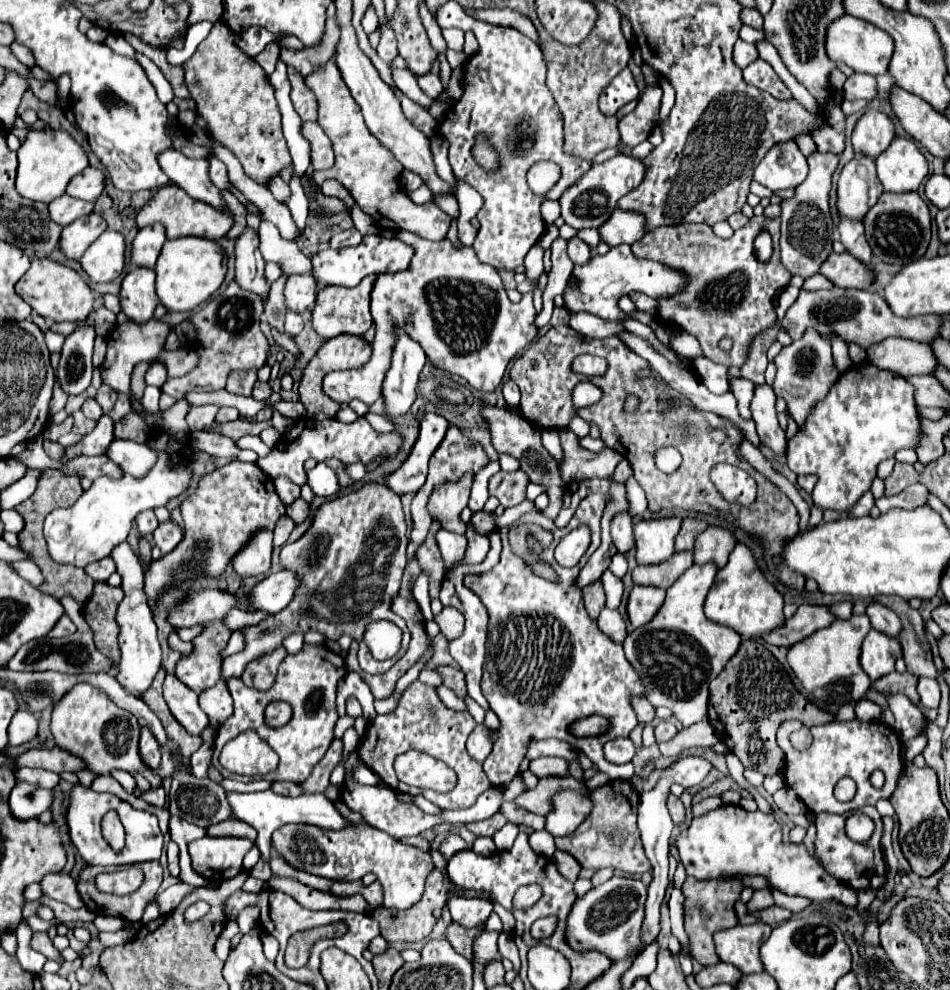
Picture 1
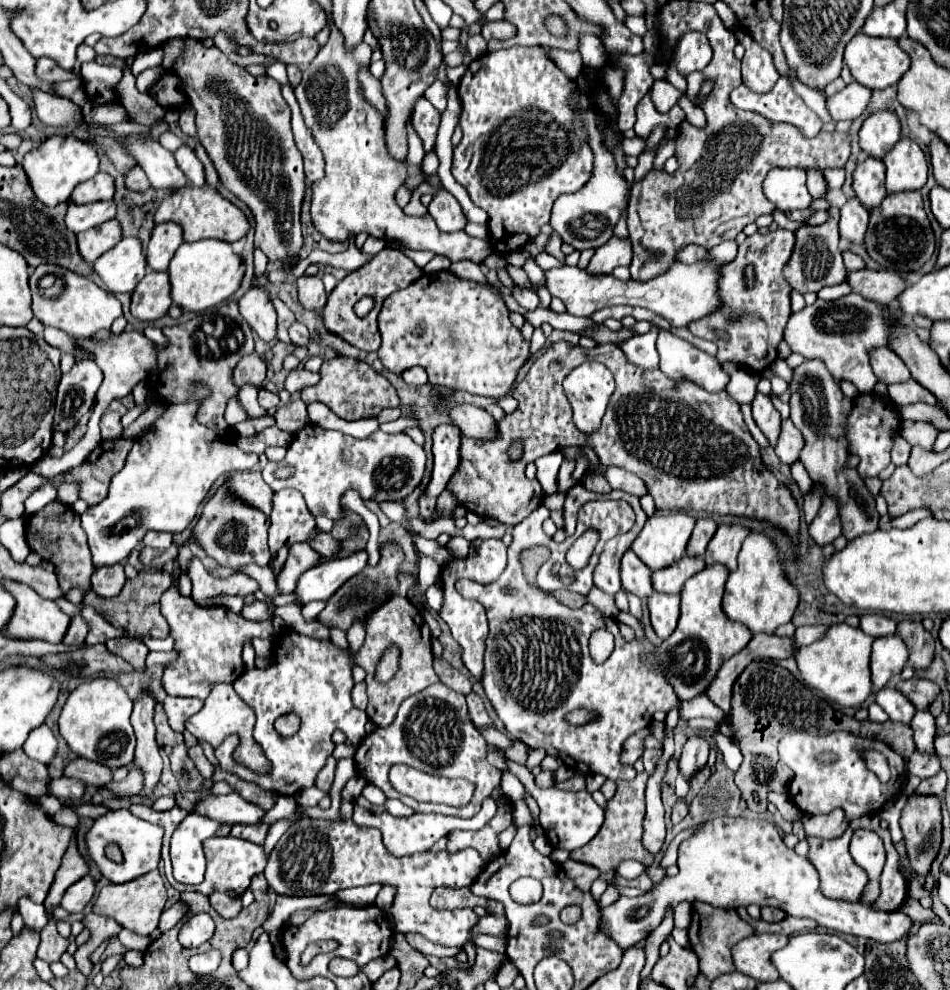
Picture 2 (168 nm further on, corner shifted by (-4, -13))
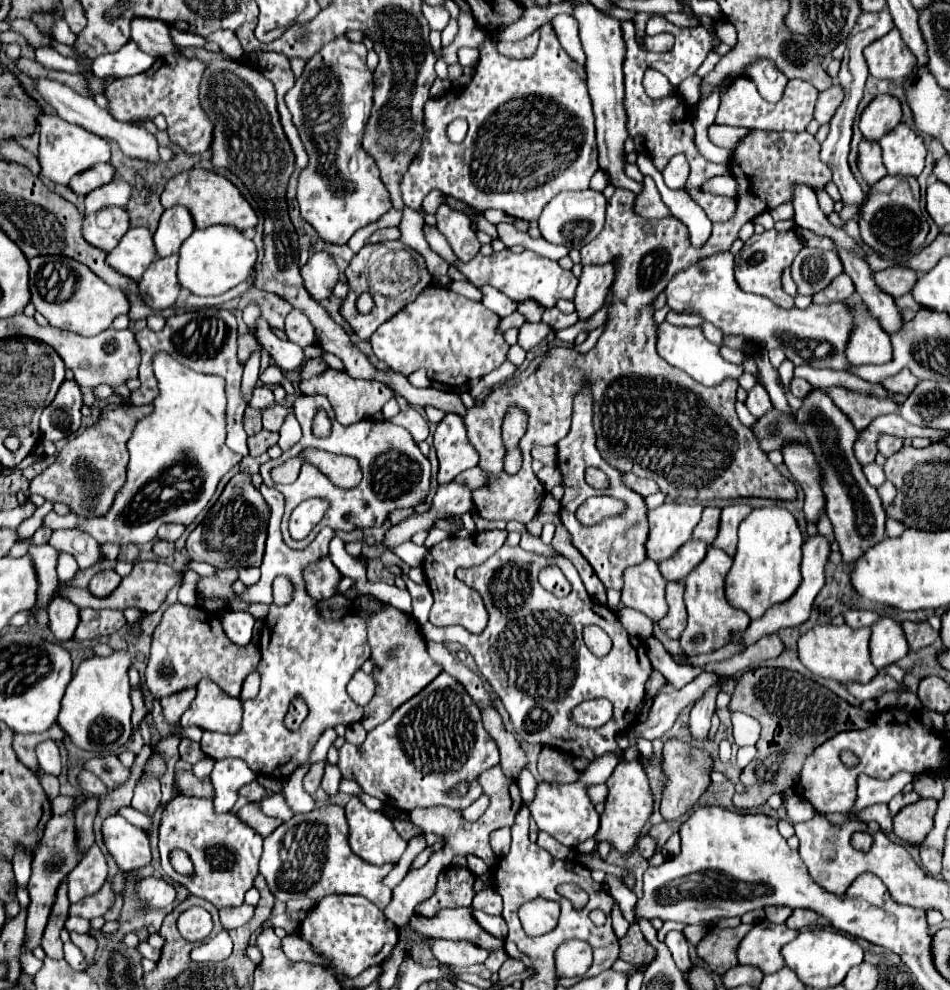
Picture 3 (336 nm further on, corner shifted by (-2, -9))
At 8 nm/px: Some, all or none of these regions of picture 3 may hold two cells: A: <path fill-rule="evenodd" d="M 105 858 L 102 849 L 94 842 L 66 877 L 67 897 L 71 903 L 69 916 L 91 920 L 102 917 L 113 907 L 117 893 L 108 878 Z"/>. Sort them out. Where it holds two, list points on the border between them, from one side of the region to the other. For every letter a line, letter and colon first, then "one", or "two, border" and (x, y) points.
A: two, border (108, 878), (93, 894), (71, 904)

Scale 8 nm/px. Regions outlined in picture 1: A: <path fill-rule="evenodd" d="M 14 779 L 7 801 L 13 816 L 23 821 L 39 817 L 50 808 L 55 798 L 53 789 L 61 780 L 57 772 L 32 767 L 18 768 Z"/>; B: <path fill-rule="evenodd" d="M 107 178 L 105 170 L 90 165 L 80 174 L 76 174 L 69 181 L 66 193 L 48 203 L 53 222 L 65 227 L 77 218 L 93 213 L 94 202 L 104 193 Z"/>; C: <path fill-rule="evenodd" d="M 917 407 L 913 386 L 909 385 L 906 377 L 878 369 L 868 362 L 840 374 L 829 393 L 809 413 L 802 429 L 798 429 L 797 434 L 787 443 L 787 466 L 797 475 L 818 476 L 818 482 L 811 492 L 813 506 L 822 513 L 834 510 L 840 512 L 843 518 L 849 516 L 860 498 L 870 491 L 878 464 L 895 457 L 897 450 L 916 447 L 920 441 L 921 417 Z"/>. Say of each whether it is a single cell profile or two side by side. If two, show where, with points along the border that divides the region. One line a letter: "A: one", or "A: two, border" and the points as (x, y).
A: two, border (15, 782), (21, 780), (52, 789)
B: two, border (65, 193), (79, 198), (93, 202)
C: one

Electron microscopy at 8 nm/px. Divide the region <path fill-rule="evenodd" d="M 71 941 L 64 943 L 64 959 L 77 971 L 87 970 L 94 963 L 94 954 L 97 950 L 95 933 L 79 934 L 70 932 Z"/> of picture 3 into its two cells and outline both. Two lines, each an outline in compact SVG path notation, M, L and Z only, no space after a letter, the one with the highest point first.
M70 932L71 942L81 949L81 952L85 954L87 958L88 966L91 966L94 963L94 954L97 950L97 942L95 933L90 934L79 934Z
M68 941L68 943L64 943L64 959L72 967L77 971L87 970L88 962L87 958L85 958L85 954L81 952L79 947L76 947L73 942Z

